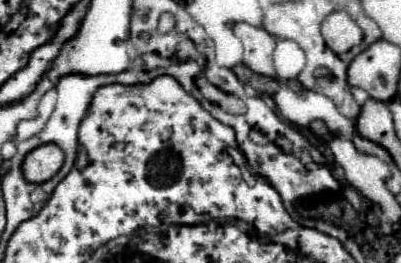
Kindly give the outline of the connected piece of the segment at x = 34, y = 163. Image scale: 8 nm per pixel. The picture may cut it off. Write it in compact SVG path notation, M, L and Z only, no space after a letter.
M41 144L23 160L23 176L33 184L47 182L63 164L63 152L57 144Z

